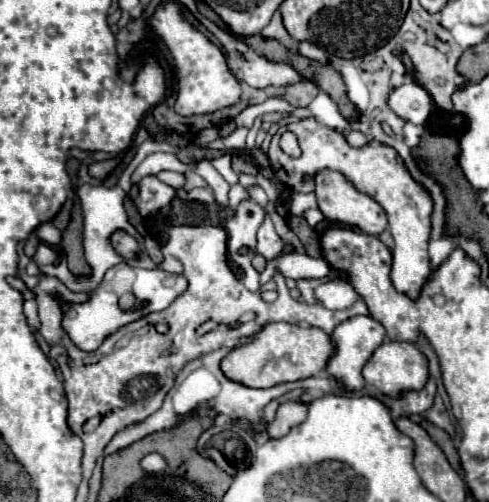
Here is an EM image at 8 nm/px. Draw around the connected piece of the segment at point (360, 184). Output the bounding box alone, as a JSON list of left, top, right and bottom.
[268,119,432,299]

